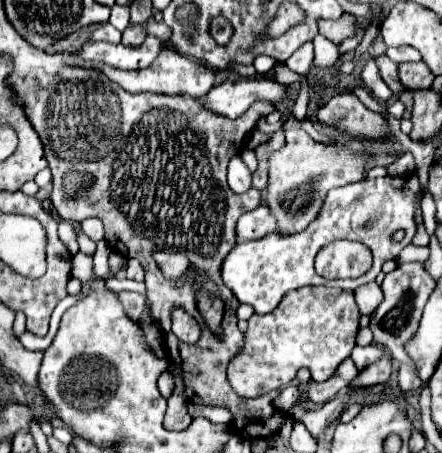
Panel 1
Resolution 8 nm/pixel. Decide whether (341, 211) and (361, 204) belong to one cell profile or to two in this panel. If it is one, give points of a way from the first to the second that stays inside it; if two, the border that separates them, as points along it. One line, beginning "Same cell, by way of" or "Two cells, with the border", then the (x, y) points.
Same cell, by way of (351, 208)

